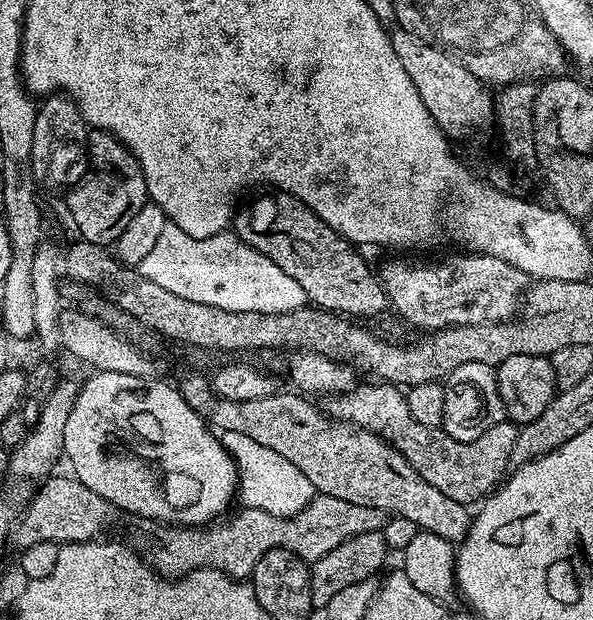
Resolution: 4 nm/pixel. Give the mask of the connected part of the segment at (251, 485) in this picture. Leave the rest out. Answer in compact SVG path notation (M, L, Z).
M224 434L221 442L235 460L237 499L243 507L261 509L261 513L273 513L273 517L287 519L306 509L315 498L317 492L305 477L305 473L301 473L296 467L287 466L285 457L273 453L273 449L259 447L257 441L249 441L249 437L240 435Z

